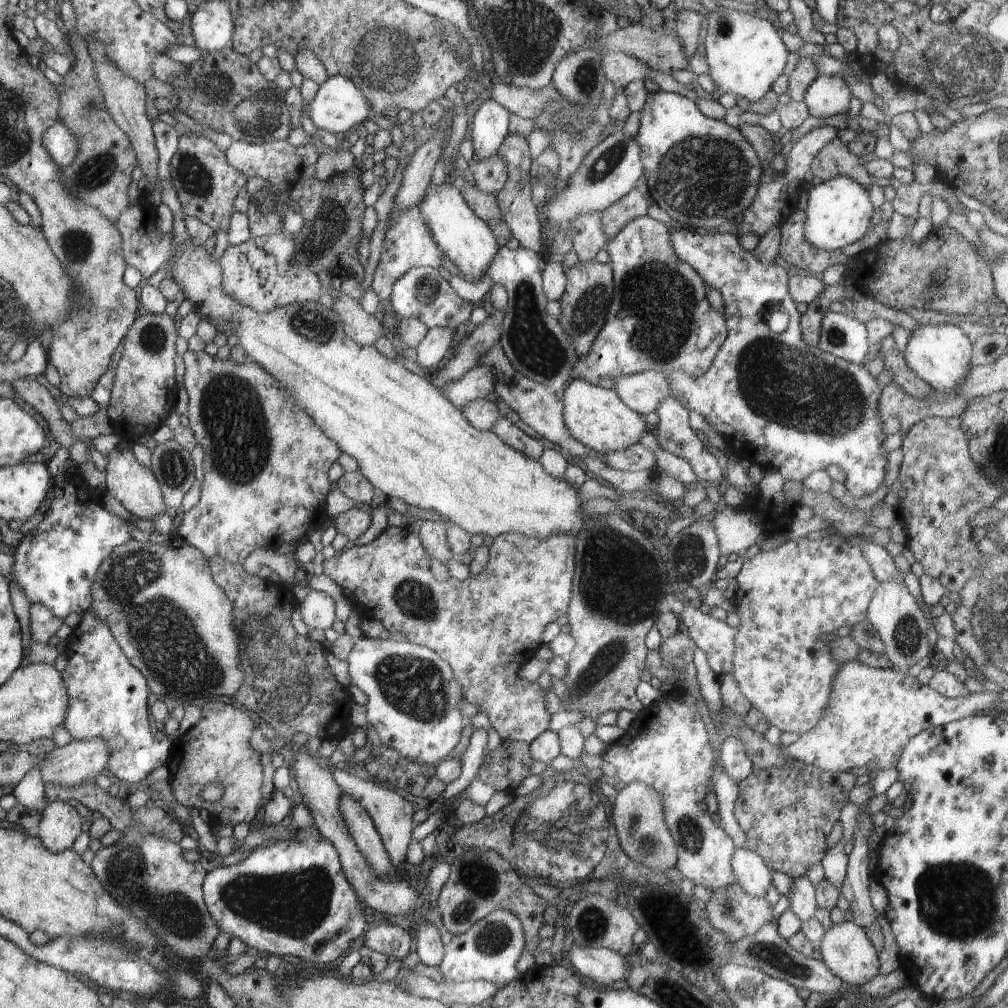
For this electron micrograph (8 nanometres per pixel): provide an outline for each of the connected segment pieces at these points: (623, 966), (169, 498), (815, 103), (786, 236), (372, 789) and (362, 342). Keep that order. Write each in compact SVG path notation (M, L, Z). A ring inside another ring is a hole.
M573 943L572 946L571 949L566 948L567 957L572 966L574 966L582 976L590 978L590 980L598 984L598 986L612 987L614 982L618 982L618 980L627 980L629 977L629 960L627 956L620 954L620 952L603 948L583 947L575 943Z
M174 440L152 444L149 468L159 482L168 510L180 512L182 498L196 478L189 450Z
M818 75L806 89L804 104L818 118L848 116L852 93L840 75Z
M797 208L793 213L779 226L781 232L781 245L779 248L780 261L792 271L804 271L804 273L820 274L833 264L844 264L847 268L847 262L850 256L842 254L842 250L825 251L822 249L814 248L809 245L804 238L804 221L806 218L805 210Z
M336 766L333 768L332 777L344 793L354 796L360 801L360 804L363 804L363 807L374 821L376 830L382 839L392 864L395 867L402 866L406 860L408 845L413 839L412 834L415 828L414 820L412 819L415 812L412 805L404 797L398 795L396 791L364 778L360 769Z
M344 295L336 299L333 309L342 318L346 336L361 347L373 346L378 338L387 333L379 316L365 312L362 305L349 296Z

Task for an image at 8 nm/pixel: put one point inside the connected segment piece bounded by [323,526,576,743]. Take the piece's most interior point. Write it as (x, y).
(486, 627)

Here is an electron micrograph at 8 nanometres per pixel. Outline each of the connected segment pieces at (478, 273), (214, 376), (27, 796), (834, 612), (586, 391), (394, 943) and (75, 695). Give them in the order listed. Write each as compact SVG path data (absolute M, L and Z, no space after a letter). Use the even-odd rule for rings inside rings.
M452 181L430 185L418 206L434 242L458 266L466 280L477 281L482 277L500 247L491 227L476 216L457 185Z
M186 351L182 358L185 364L184 385L188 393L188 418L190 430L194 433L197 443L202 446L205 457L203 460L204 480L201 487L199 502L185 513L178 514L178 525L174 534L183 538L190 546L196 547L209 560L219 555L230 564L243 564L244 560L257 548L283 551L287 544L301 545L308 541L309 536L322 527L326 516L326 494L330 492L330 480L328 480L328 468L340 458L341 447L316 423L312 414L308 414L297 405L295 398L281 385L281 382L266 370L260 363L254 360L246 360L244 363L236 363L225 354L218 356L208 355L205 351Z
M33 769L26 773L11 793L17 798L17 802L29 811L42 814L49 803L45 795L45 787L41 772Z
M840 532L836 535L818 538L815 541L811 541L808 538L800 538L797 541L788 538L787 540L776 542L773 550L760 551L752 558L744 559L741 570L735 578L744 596L738 600L737 606L737 614L739 615L741 626L738 629L736 628L736 650L733 658L732 674L735 676L742 694L751 702L751 706L760 710L771 725L777 726L782 732L797 732L800 736L812 730L812 727L818 725L817 722L824 716L831 697L832 679L834 675L837 675L837 670L843 663L831 657L827 642L824 642L820 636L824 636L824 634L828 634L833 630L838 630L842 626L852 627L856 623L866 620L869 604L880 582L873 573L870 561L864 556L862 544L851 546L848 538Z
M574 379L567 384L560 396L563 399L565 425L570 434L590 451L606 455L614 451L623 451L629 446L640 443L647 432L648 424L645 417L628 408L614 389L605 389Z
M387 922L385 925L368 930L364 938L364 946L368 948L368 952L374 950L388 957L405 959L414 952L413 938L413 934L406 929Z
M92 611L81 615L78 626L61 647L68 663L61 672L71 702L63 726L74 741L89 741L100 737L109 747L109 759L104 774L122 780L124 787L142 782L155 768L170 757L173 740L160 742L150 732L148 720L147 680L129 661L111 633L108 623L102 622Z

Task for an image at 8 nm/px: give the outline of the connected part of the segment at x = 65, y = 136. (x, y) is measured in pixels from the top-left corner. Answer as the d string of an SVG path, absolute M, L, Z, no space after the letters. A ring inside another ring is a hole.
M56 121L43 134L43 145L46 147L48 154L62 168L70 165L76 153L79 153L79 147L73 134L68 127L65 127L59 121Z

